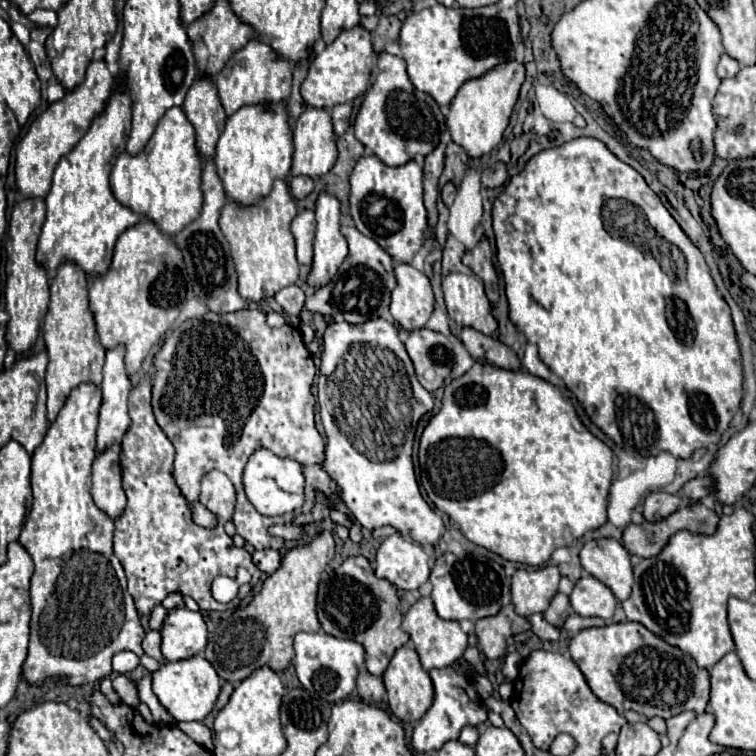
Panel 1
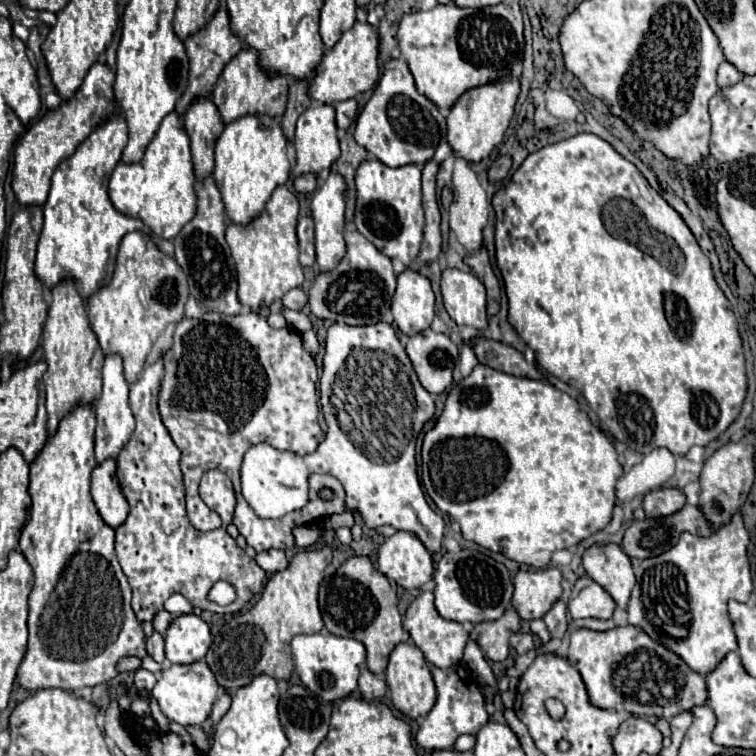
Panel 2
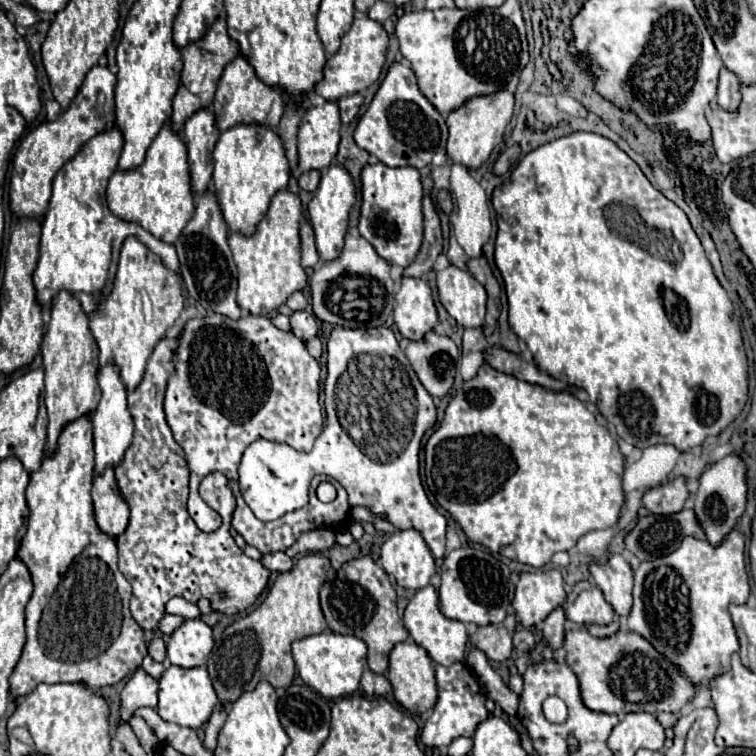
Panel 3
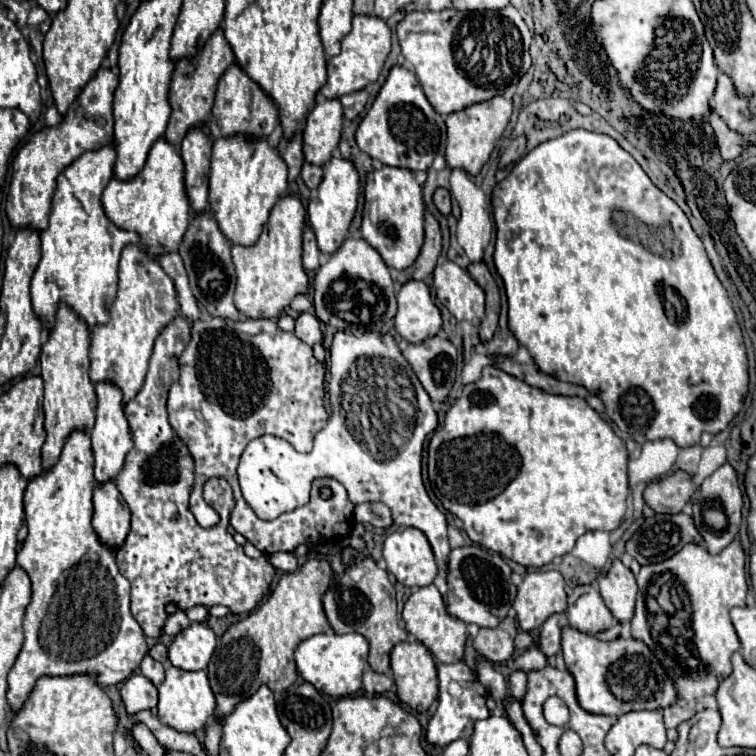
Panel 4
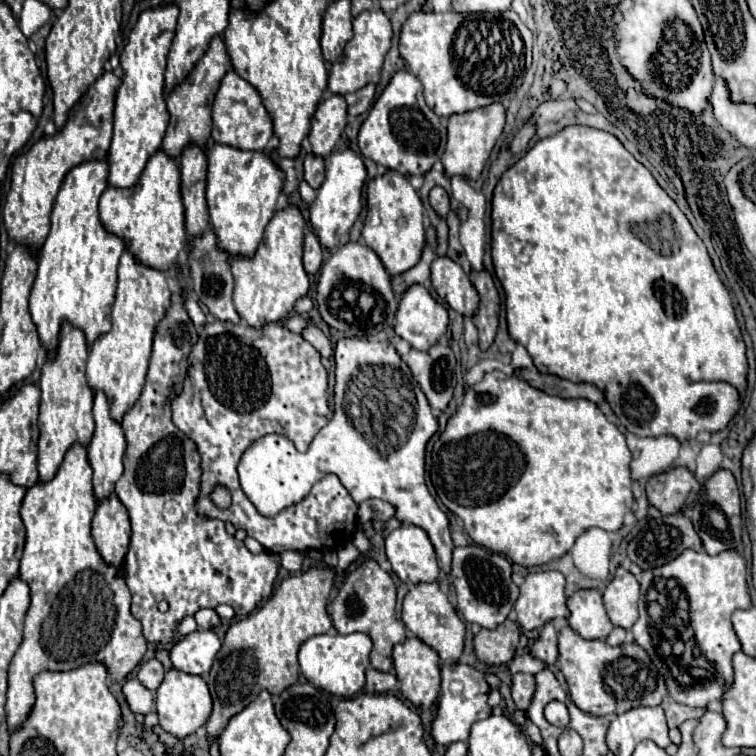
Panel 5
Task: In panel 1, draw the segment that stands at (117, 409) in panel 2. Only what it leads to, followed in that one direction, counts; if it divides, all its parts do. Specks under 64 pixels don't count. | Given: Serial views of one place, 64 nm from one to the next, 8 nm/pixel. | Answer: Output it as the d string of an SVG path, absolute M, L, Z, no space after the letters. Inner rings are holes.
M118 344L106 350L104 380L102 380L102 408L100 408L100 422L96 430L98 450L104 450L106 446L120 442L124 432L128 430L130 390L132 390L132 382L124 366L124 344Z

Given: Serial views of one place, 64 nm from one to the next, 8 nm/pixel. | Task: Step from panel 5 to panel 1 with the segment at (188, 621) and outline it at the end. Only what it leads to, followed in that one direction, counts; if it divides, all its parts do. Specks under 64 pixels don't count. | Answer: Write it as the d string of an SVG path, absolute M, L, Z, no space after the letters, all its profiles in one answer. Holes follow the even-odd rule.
M158 604L154 610L152 610L152 614L150 614L150 630L160 630L162 628L162 622L164 622L164 618L166 618L166 608L162 606L162 604Z

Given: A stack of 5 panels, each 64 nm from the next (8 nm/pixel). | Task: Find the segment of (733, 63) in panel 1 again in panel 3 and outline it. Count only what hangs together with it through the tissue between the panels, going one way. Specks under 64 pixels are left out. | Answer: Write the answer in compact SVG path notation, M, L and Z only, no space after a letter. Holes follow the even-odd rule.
M722 66L720 80L718 80L718 96L716 96L716 100L718 100L718 104L722 108L732 110L732 108L736 108L740 104L738 86L740 86L738 76L732 70L728 70L726 66Z

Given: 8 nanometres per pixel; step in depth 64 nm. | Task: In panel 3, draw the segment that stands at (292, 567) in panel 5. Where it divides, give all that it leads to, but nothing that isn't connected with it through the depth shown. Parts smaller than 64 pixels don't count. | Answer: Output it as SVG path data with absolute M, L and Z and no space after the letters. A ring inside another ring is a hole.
M270 552L270 554L264 554L260 562L264 564L264 568L268 568L268 570L272 570L272 572L286 572L286 570L290 570L292 564L294 564L292 558L286 556L284 552Z

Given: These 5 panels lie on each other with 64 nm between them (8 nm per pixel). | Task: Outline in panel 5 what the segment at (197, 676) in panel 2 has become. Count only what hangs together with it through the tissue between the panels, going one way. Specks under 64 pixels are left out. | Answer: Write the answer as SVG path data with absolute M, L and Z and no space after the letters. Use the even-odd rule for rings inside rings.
M170 668L156 694L158 694L156 696L158 724L166 732L170 732L178 738L186 738L188 734L194 734L200 726L204 726L208 722L208 718L212 714L212 696L210 696L208 684L202 676L194 676L194 674L186 674L176 668Z

